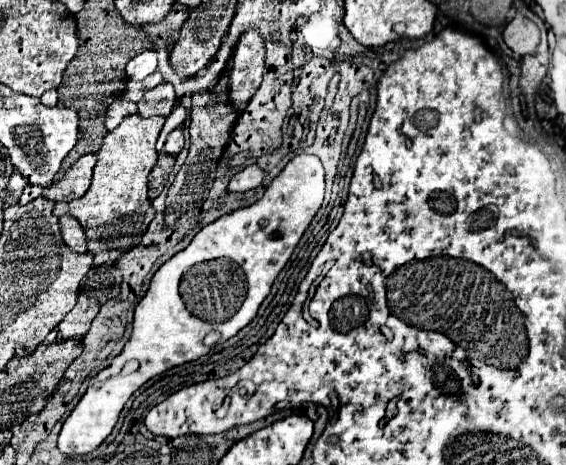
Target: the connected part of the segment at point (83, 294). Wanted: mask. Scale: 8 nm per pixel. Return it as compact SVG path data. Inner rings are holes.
M112 263L92 267L88 275L82 279L82 285L78 291L78 303L56 327L60 339L72 339L72 337L82 339L90 329L90 323L100 311L100 307L108 299L118 295L120 281L122 281L122 275Z

